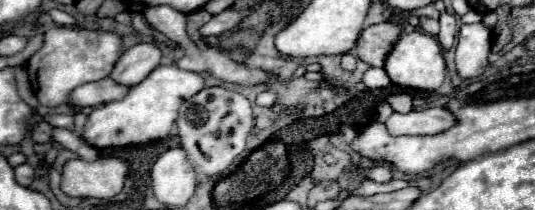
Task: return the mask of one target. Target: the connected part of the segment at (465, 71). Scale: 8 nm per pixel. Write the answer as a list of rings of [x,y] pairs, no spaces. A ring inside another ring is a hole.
[[[463,24],[457,40],[457,72],[463,80],[477,78],[487,68],[487,56],[491,50],[491,32],[479,24]]]

